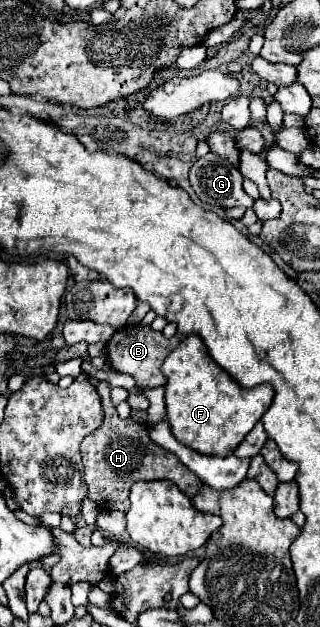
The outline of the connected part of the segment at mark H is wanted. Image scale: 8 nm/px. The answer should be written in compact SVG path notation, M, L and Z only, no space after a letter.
M98 381L96 391L102 399L106 417L104 417L104 423L96 431L92 431L80 445L84 475L86 475L86 485L88 485L88 499L92 499L104 511L118 509L126 513L130 507L128 503L130 485L136 481L156 481L156 479L168 479L176 483L180 491L186 493L188 497L198 495L198 491L202 489L202 479L194 475L174 453L156 445L150 439L146 423L136 423L132 419L120 419L114 413L112 401L106 399L110 391L110 383Z

